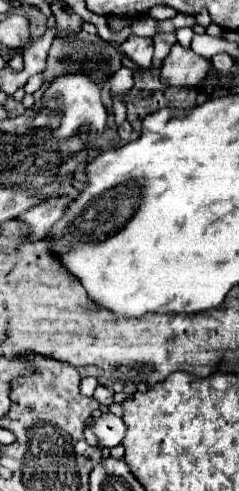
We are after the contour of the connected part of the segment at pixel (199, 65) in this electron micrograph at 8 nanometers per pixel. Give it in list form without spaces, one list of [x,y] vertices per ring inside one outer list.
[[[174,44],[170,54],[162,60],[160,68],[160,80],[168,86],[198,86],[210,70],[210,62],[198,54],[194,54],[190,48],[182,48],[180,44]]]

